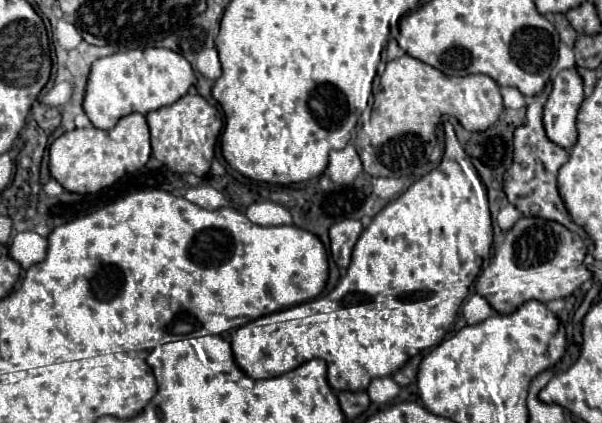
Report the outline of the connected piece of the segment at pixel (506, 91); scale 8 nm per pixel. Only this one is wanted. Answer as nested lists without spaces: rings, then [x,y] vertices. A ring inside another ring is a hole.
[[[502,88],[502,98],[504,98],[504,106],[514,108],[514,110],[524,108],[524,106],[530,104],[530,100],[516,88]]]

